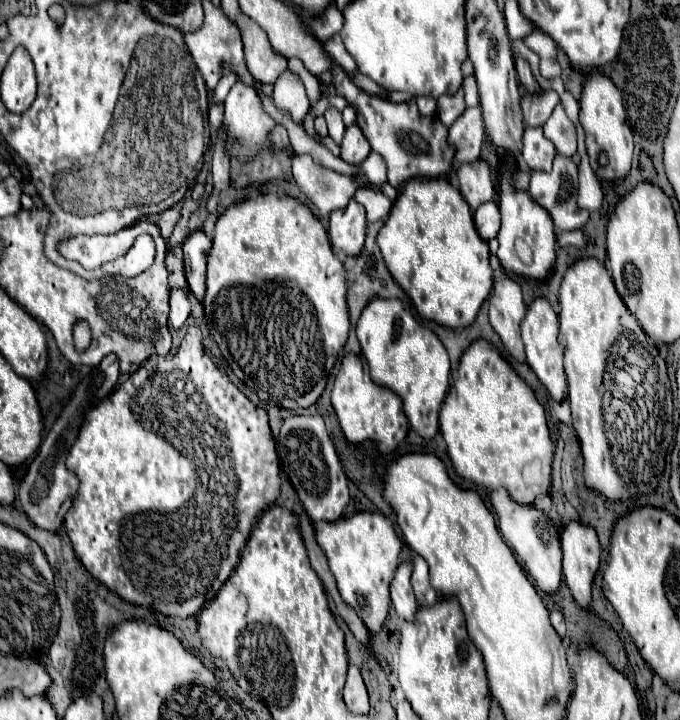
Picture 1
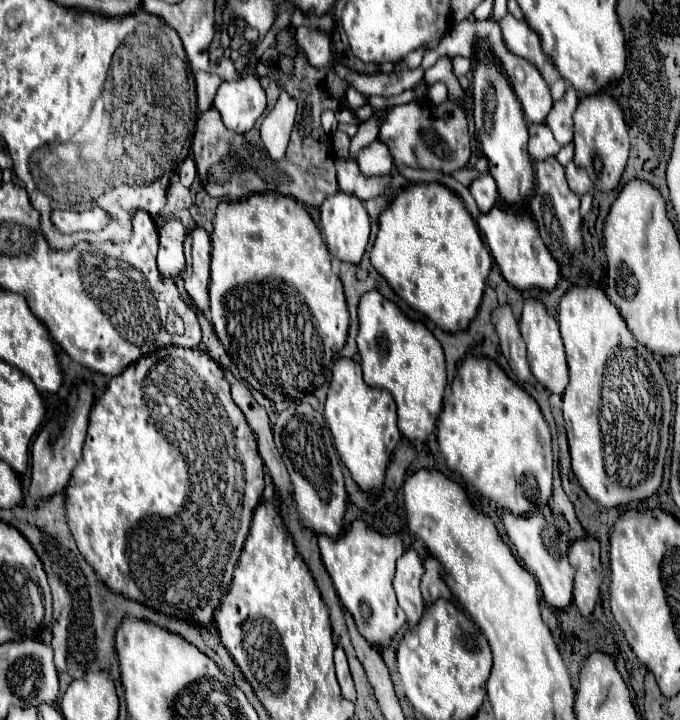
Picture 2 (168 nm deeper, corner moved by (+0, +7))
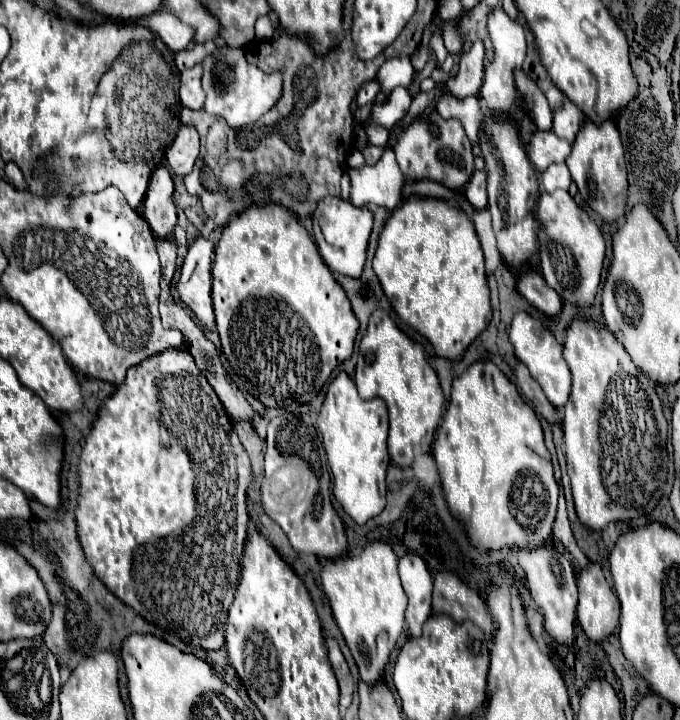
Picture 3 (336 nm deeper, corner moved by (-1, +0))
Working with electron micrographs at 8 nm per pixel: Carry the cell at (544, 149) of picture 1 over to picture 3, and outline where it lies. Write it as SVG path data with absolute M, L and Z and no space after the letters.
M534 132L528 142L528 158L540 172L554 162L564 162L570 156L570 150L572 146L556 138L554 132Z

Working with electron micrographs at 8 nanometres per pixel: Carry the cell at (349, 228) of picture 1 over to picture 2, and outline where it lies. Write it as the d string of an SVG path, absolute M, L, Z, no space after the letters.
M337 191L335 195L327 195L325 203L321 205L321 233L327 243L327 249L333 257L357 265L365 253L367 241L369 241L371 221L363 207L363 203L355 195L347 195L343 191Z

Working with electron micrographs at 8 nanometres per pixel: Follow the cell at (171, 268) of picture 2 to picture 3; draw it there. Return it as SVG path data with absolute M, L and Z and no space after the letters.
M162 164L154 180L150 180L150 190L144 202L144 218L152 232L160 240L172 240L178 226L176 206L172 202L174 182L168 168Z

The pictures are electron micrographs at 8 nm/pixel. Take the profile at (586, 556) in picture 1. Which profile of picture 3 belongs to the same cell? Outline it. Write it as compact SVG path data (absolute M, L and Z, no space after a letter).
M598 562L588 564L578 572L578 624L586 632L586 636L594 642L610 636L618 626L620 602L616 594L610 590L602 566Z

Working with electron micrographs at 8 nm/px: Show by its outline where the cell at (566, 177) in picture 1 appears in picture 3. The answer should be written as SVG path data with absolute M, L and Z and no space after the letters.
M566 190L542 192L536 206L536 218L540 222L540 268L548 286L558 290L558 296L562 300L574 302L578 306L592 304L600 284L600 272L606 250L598 226Z

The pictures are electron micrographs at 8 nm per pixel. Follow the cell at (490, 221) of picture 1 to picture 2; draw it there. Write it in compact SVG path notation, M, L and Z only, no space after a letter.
M489 173L477 177L469 189L471 189L471 195L477 201L477 207L481 213L487 213L497 203L497 185Z

